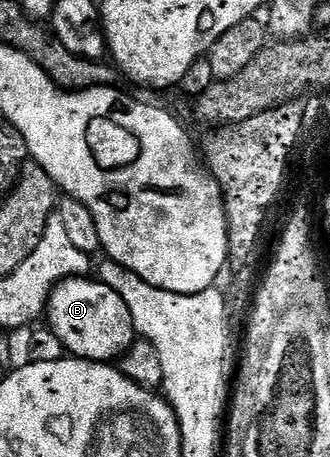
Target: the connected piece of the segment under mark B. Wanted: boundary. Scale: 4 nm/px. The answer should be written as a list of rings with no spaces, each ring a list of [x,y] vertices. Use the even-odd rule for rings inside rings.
[[[93,277],[65,279],[49,294],[47,327],[59,337],[64,350],[74,359],[108,363],[121,359],[135,340],[131,309],[107,284]]]

